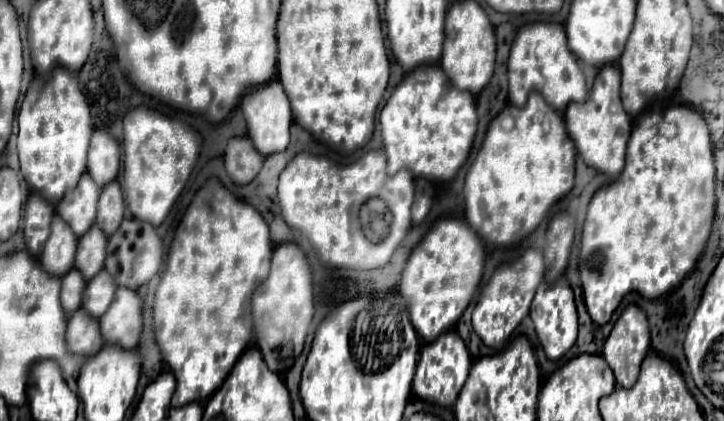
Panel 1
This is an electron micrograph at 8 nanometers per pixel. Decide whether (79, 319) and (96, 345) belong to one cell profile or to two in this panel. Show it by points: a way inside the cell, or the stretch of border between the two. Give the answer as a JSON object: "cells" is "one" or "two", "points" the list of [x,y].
{"cells":"one","points":[[91,334]]}

